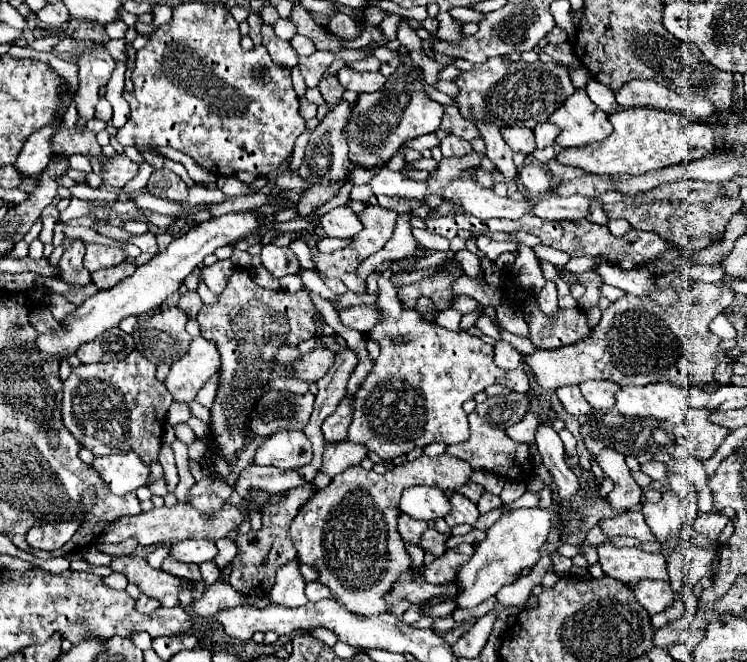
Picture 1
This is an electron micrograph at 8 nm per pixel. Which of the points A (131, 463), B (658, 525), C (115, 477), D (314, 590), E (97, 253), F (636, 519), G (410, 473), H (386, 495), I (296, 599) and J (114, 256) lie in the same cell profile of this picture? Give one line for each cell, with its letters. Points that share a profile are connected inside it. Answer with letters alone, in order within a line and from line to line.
A C
B
D
E J
F
G H
I

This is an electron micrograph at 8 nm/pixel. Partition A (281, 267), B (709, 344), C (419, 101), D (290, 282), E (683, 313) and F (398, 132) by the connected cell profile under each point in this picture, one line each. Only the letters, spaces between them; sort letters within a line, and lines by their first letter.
A
B E
C F
D

